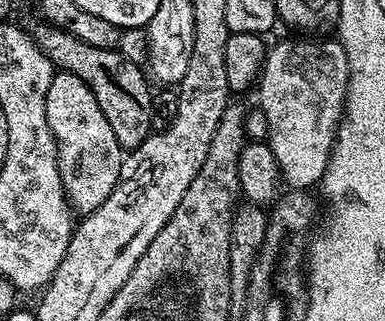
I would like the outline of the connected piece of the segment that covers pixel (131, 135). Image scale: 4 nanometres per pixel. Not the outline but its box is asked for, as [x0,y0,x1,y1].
[33,22,152,150]

